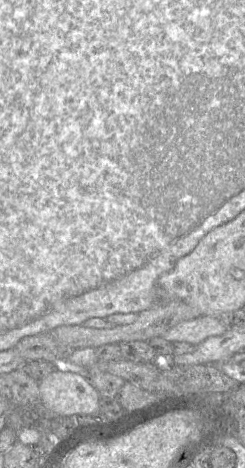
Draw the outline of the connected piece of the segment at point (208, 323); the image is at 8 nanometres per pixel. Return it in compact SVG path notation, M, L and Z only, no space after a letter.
M199 316L197 318L179 322L161 337L171 343L187 342L196 346L211 336L218 336L226 332L226 327L219 317Z

